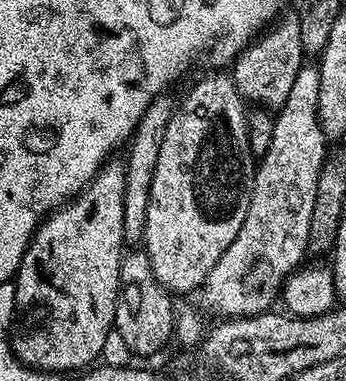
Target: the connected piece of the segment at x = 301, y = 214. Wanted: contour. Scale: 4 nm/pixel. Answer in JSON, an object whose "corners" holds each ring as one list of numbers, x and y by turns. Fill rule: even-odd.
{"corners":[[302,66,295,83,291,85,291,94,287,94,287,102,274,115,271,130,271,146,267,146,267,154,259,157,253,173,253,189,247,206,247,218,243,218,243,226,239,226,239,234,235,234,235,242,223,250,223,258,211,266,211,274,207,274,203,285,205,304,221,318,240,318,257,316,260,312,270,311,274,307,273,299,278,299,285,279,302,267,304,257,308,253,308,231,310,229,311,209,315,207,315,194,322,166,325,165,327,153,325,144,327,137,323,134,321,123,317,117,319,110,319,74,316,67]]}

